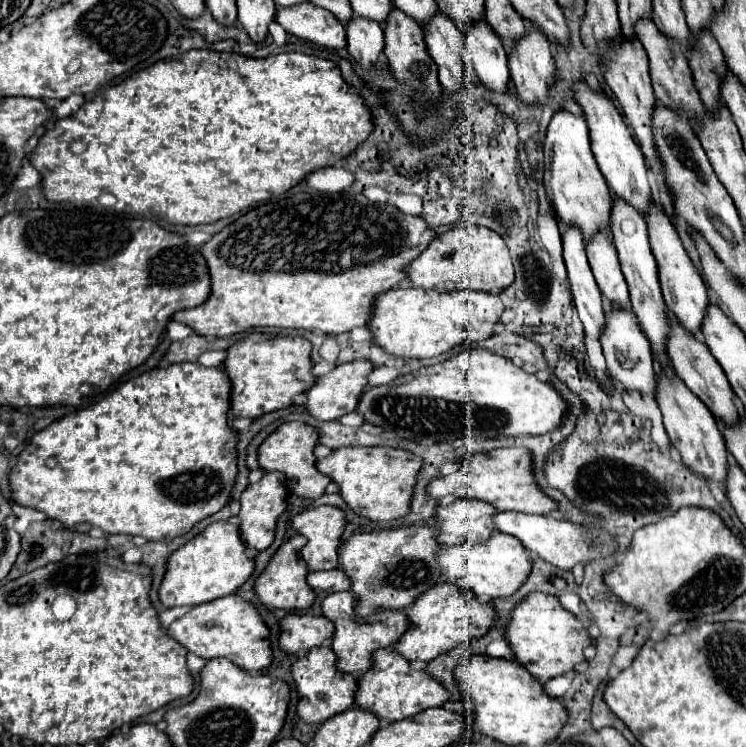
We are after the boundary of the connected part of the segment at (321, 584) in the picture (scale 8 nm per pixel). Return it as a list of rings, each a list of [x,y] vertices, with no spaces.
[[[330,569],[330,571],[312,571],[306,577],[306,583],[314,591],[326,591],[326,593],[336,593],[336,591],[348,591],[350,581],[342,575],[340,569]]]

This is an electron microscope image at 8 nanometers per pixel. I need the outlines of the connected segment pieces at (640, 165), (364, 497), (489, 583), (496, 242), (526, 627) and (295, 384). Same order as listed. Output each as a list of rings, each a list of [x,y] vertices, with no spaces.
[[[576,83],[576,99],[578,105],[582,107],[586,115],[586,123],[590,129],[590,139],[592,139],[592,151],[598,161],[598,167],[610,187],[610,191],[626,201],[630,207],[634,207],[638,213],[646,213],[654,199],[652,199],[652,189],[648,183],[648,167],[646,167],[646,157],[642,155],[642,149],[632,137],[632,131],[624,125],[622,115],[616,111],[612,101],[608,97],[596,95],[586,83]]]
[[[340,447],[332,455],[316,461],[316,469],[338,485],[340,497],[348,507],[370,521],[390,521],[408,513],[420,465],[420,457],[390,447]]]
[[[494,533],[484,543],[460,543],[452,547],[442,547],[436,555],[440,571],[450,585],[458,587],[460,591],[474,591],[474,595],[485,602],[512,595],[524,583],[532,567],[532,559],[528,557],[522,543],[506,533]]]
[[[468,225],[460,229],[448,229],[440,233],[426,251],[418,255],[406,267],[406,281],[412,287],[434,289],[434,291],[454,291],[454,289],[474,289],[486,293],[498,293],[514,281],[514,267],[504,239],[488,229],[478,225]]]
[[[528,593],[520,599],[510,615],[510,623],[506,625],[504,639],[508,641],[514,659],[528,669],[528,673],[536,679],[564,675],[574,669],[576,663],[584,661],[584,647],[588,647],[588,631],[586,627],[566,611],[556,597],[544,593]]]
[[[248,333],[238,343],[226,349],[226,359],[222,363],[232,389],[230,389],[230,415],[232,417],[248,417],[256,419],[264,413],[290,407],[294,397],[308,391],[314,383],[314,377],[310,375],[310,343],[304,337],[286,337],[286,335],[274,335],[274,333]]]

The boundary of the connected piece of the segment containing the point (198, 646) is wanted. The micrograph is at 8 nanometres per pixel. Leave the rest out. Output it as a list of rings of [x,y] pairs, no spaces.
[[[236,595],[220,597],[210,603],[202,603],[192,607],[186,615],[178,617],[170,627],[168,635],[182,643],[190,653],[212,659],[212,657],[226,657],[234,665],[244,671],[258,671],[272,661],[270,641],[268,641],[268,627],[262,623],[258,611]]]

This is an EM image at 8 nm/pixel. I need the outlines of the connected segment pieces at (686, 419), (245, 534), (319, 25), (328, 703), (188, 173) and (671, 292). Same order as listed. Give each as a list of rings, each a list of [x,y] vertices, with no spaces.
[[[662,375],[658,379],[658,391],[656,391],[656,401],[664,417],[664,427],[670,435],[672,447],[680,453],[684,465],[698,477],[718,481],[722,487],[726,487],[728,479],[728,449],[722,431],[716,425],[716,419],[710,415],[706,405],[696,399],[696,395],[682,383],[682,379],[674,375]]]
[[[264,473],[264,477],[258,483],[250,483],[242,491],[240,511],[236,517],[240,519],[240,531],[242,531],[240,537],[248,549],[262,551],[272,543],[276,519],[286,509],[286,493],[288,493],[286,485],[282,483],[282,475],[278,475],[278,473]]]
[[[300,3],[298,7],[288,7],[286,11],[276,13],[276,21],[292,35],[316,43],[326,49],[344,49],[346,31],[338,19],[312,3]]]
[[[326,641],[322,647],[314,647],[306,651],[304,657],[296,659],[290,667],[296,691],[300,695],[296,713],[306,723],[322,723],[336,713],[346,711],[354,705],[354,691],[356,691],[356,677],[348,673],[340,673],[334,669],[334,653],[330,651],[330,643]]]
[[[190,49],[184,55],[174,55],[160,59],[154,65],[136,71],[124,81],[108,87],[102,93],[86,99],[84,105],[66,119],[58,119],[54,127],[46,129],[38,139],[36,149],[32,151],[30,163],[42,177],[42,193],[52,203],[72,203],[76,207],[92,207],[96,211],[114,211],[132,218],[158,217],[170,225],[202,225],[214,223],[218,219],[246,211],[248,207],[269,201],[277,195],[285,194],[288,189],[298,185],[308,171],[334,165],[344,161],[356,145],[360,145],[372,131],[370,113],[364,107],[356,89],[350,89],[340,69],[334,61],[302,55],[302,53],[280,53],[266,59],[250,59],[238,53],[218,53],[212,49]]]
[[[654,203],[654,215],[650,215],[648,235],[650,235],[650,247],[652,247],[654,257],[658,261],[660,285],[662,285],[662,295],[664,295],[668,311],[672,311],[676,315],[678,323],[688,333],[692,333],[694,337],[700,337],[706,311],[710,307],[708,287],[704,285],[704,279],[698,273],[698,269],[694,267],[694,263],[690,263],[690,257],[686,255],[686,249],[682,247],[682,241],[678,239],[674,225],[670,223],[670,219],[666,219],[666,215],[662,215],[662,207],[658,207],[656,203]]]

